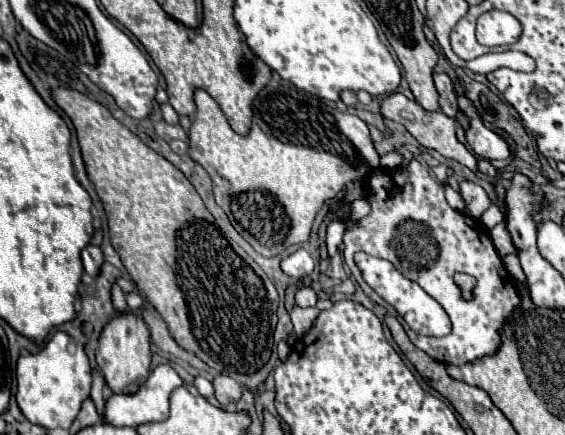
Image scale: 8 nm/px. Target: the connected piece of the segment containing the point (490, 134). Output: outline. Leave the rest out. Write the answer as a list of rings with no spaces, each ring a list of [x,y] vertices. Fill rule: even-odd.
[[[466,96],[458,98],[458,106],[470,118],[470,132],[466,132],[466,140],[468,140],[468,146],[472,148],[474,154],[478,154],[482,158],[510,156],[510,148],[508,148],[506,140],[500,138],[494,130],[488,130],[484,126],[480,112],[472,106],[472,102]]]

